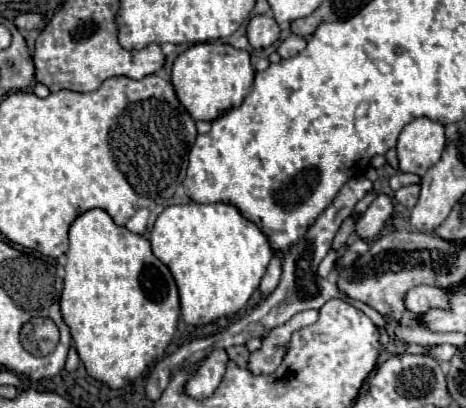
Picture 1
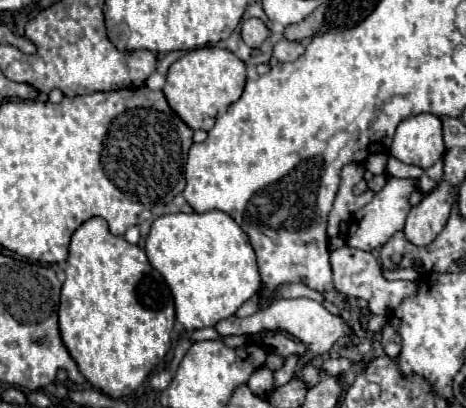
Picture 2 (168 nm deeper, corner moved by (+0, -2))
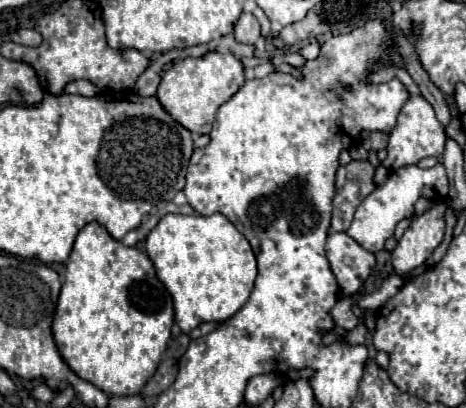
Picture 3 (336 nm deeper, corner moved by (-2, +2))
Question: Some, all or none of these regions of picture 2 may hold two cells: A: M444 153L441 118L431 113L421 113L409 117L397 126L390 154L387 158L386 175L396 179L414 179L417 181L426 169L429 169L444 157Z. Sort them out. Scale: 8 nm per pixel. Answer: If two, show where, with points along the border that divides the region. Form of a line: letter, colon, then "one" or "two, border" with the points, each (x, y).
A: two, border (390, 154), (406, 164), (415, 164), (424, 170)

